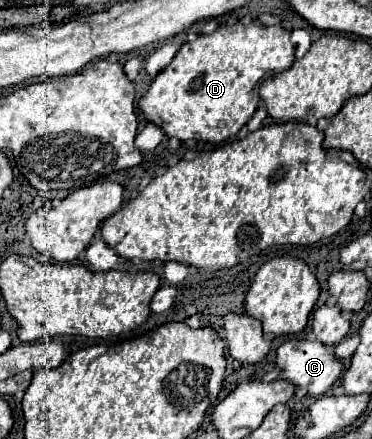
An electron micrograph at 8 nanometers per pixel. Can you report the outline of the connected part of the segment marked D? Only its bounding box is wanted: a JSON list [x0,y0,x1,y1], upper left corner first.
[138,23,294,143]

